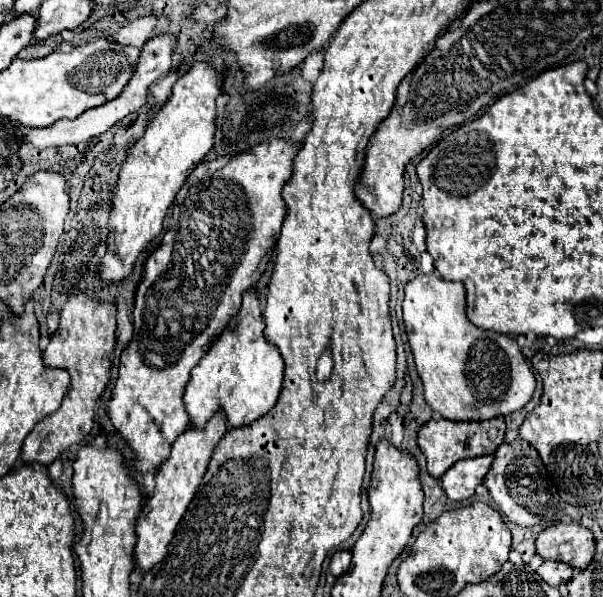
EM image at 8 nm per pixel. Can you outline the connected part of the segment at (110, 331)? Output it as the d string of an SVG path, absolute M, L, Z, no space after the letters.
M88 293L68 295L66 305L60 311L60 325L54 331L46 351L44 363L48 367L62 367L70 373L72 381L68 393L58 411L46 415L34 425L24 439L22 461L50 465L66 447L86 439L94 425L94 405L110 381L112 351L116 343L116 305L98 301Z

